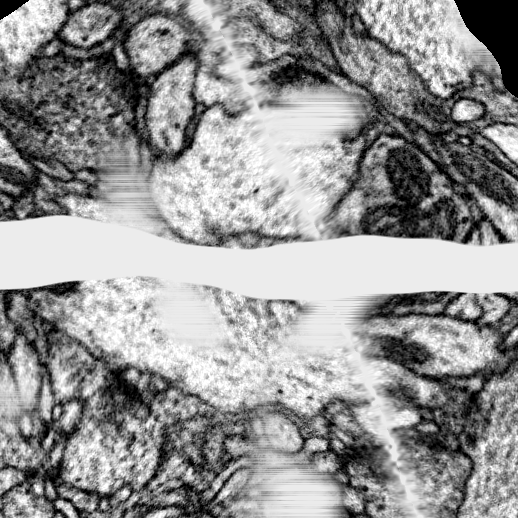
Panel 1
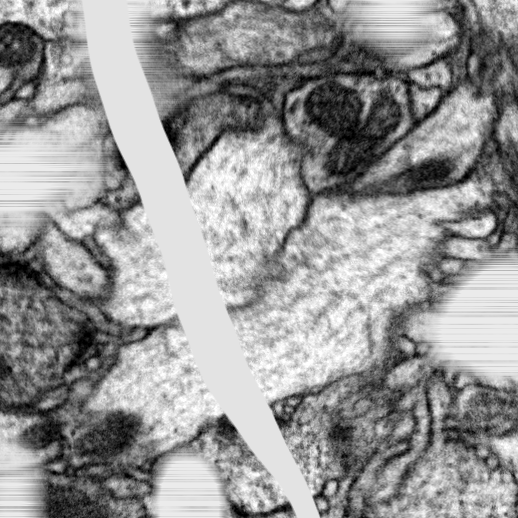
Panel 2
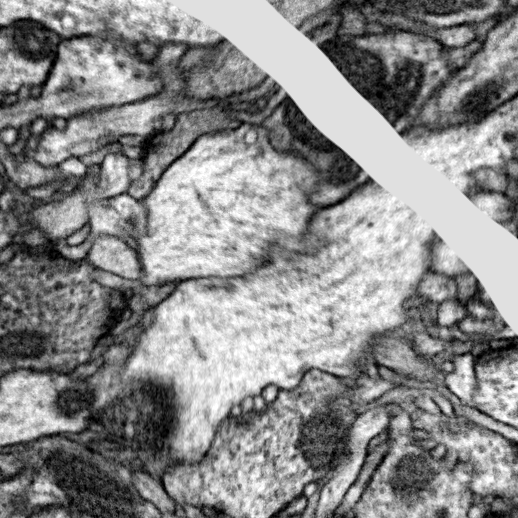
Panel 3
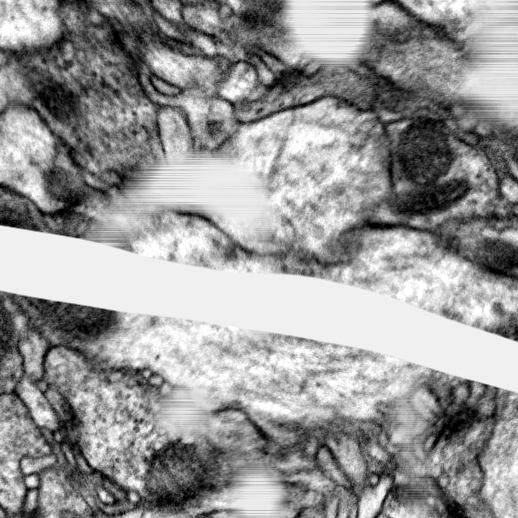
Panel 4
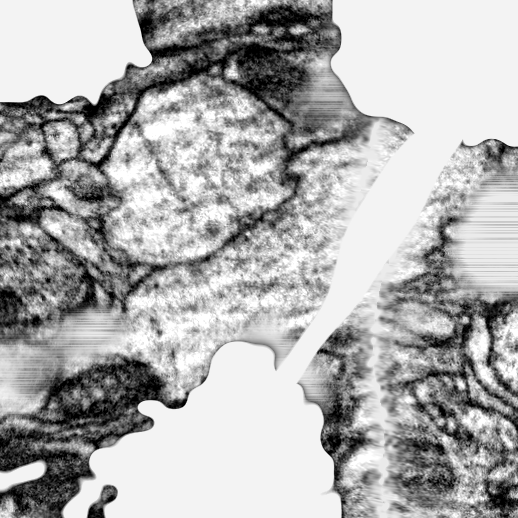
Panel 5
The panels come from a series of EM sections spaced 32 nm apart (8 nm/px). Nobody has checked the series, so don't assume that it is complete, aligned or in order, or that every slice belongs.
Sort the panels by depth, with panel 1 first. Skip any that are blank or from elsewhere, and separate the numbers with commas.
1, 2, 3, 4, 5

